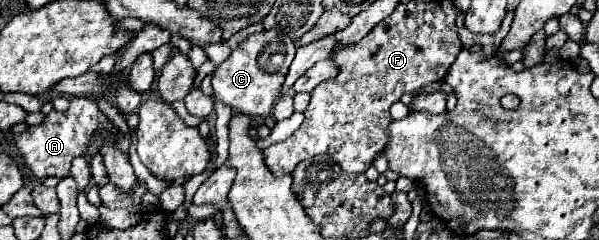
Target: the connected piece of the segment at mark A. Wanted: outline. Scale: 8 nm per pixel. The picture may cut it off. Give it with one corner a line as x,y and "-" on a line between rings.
72,99
70,109
66,113
52,111
46,115
46,121
38,127
30,127
26,133
16,135
16,145
26,161
26,165
32,169
32,173
38,179
44,179
48,175
54,177
64,177
70,173
70,163
76,155
82,155
90,135
96,133
98,129
112,129
108,117
98,109
98,105
92,99

